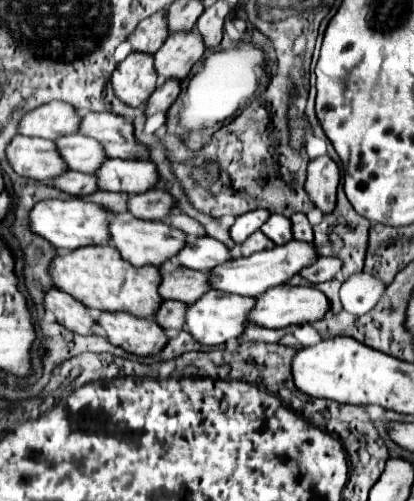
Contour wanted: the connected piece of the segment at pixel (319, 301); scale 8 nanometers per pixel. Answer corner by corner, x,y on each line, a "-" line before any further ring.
286,284
286,286
274,286
274,288
262,292
256,298
256,304
248,314
248,322
264,326
264,328
286,328
292,324
306,324
306,322
320,320
326,312
328,312
328,300
322,292
318,292
312,286
298,288
298,286

